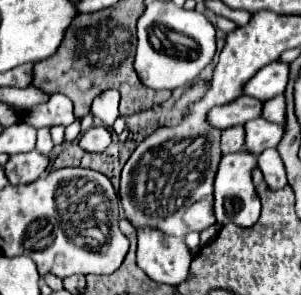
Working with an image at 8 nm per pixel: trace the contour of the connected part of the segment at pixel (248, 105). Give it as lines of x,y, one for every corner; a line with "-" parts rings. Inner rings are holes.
243,96
237,98
235,102
227,104
227,106
217,106
209,112
209,122
215,128
231,128
231,126
239,126
245,124
247,120
259,118
263,110
263,102
255,100
253,96

